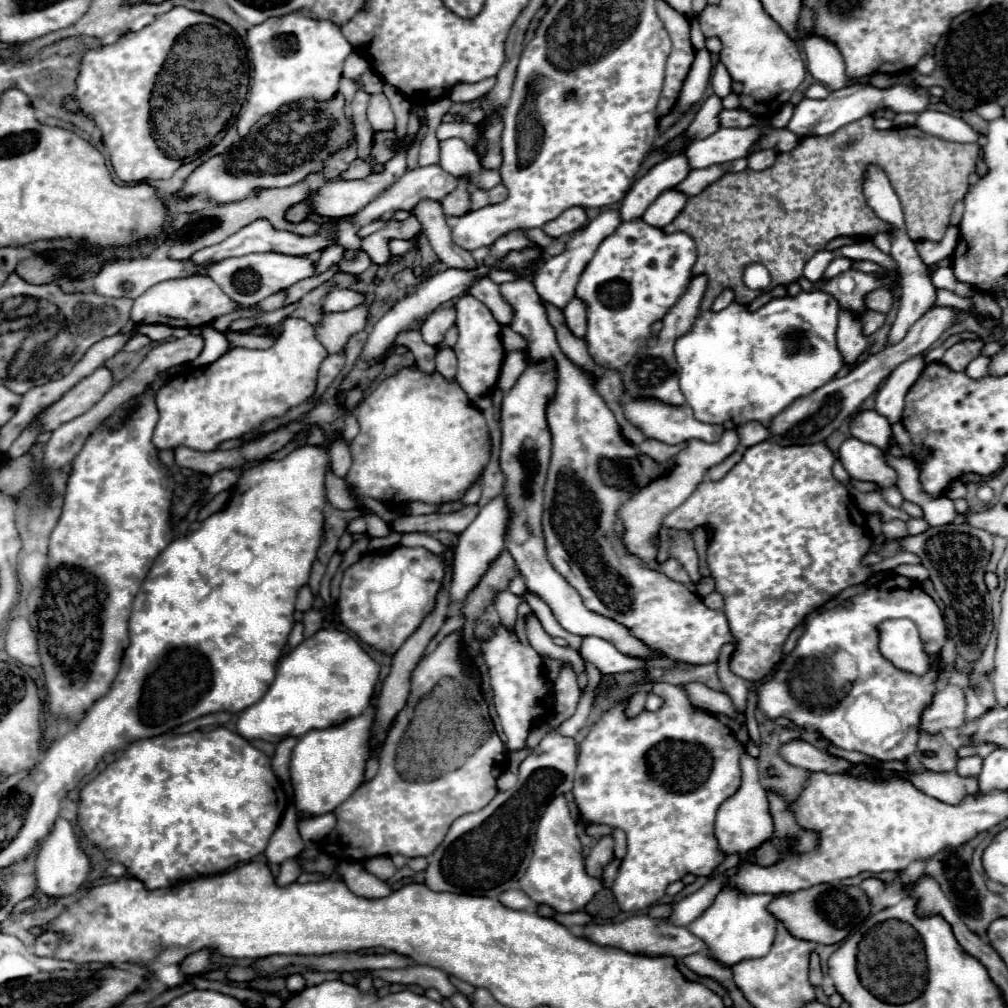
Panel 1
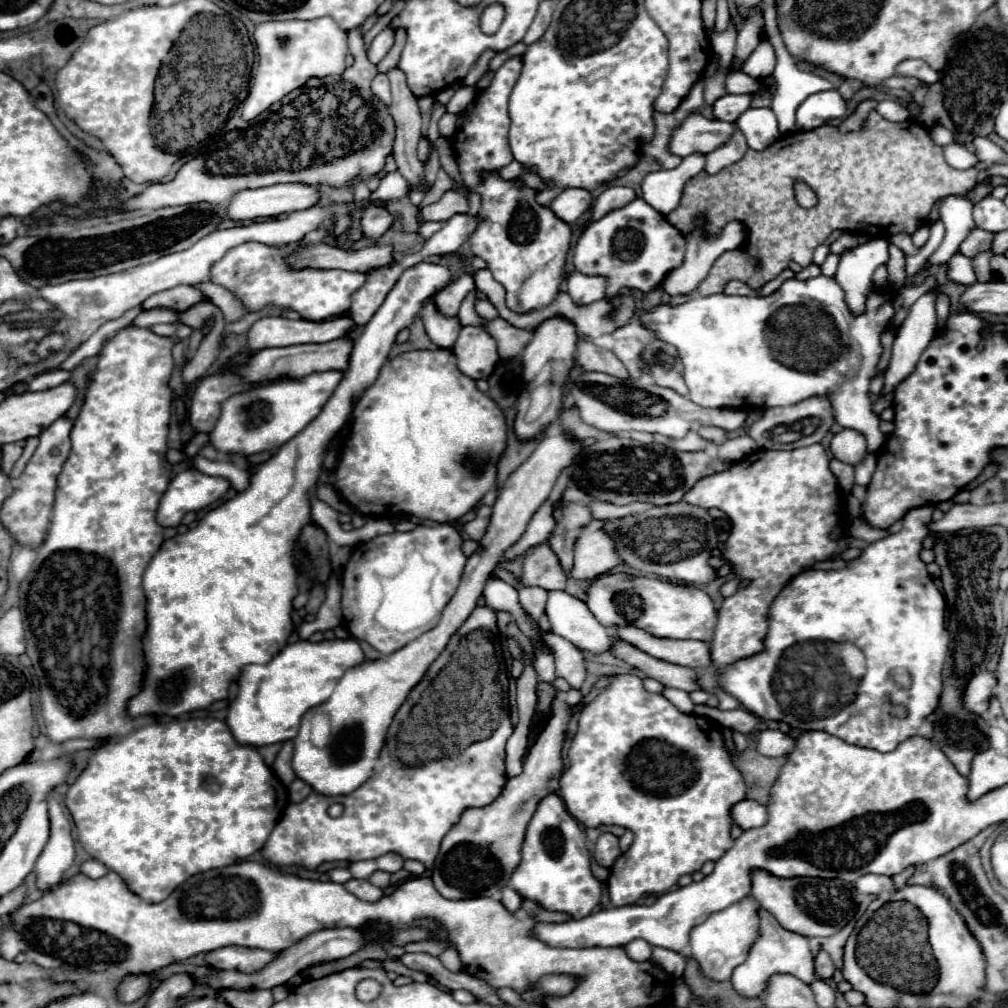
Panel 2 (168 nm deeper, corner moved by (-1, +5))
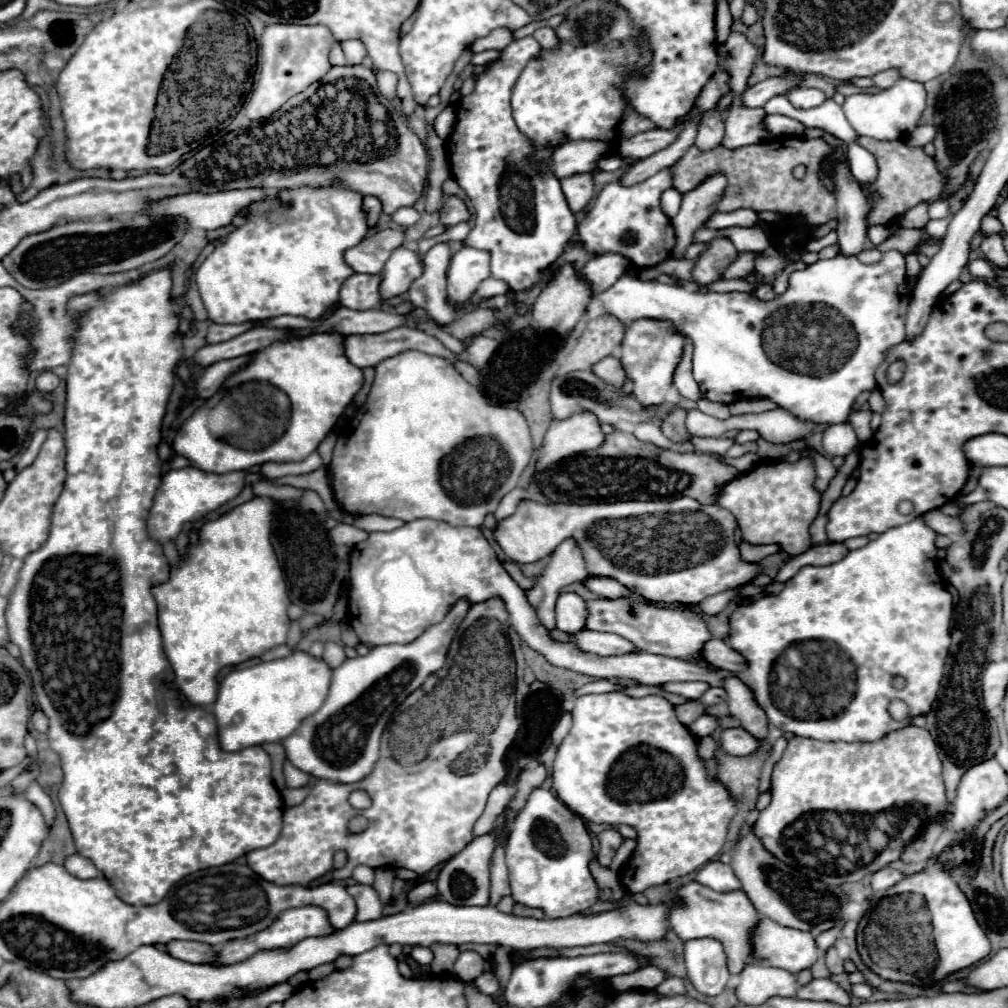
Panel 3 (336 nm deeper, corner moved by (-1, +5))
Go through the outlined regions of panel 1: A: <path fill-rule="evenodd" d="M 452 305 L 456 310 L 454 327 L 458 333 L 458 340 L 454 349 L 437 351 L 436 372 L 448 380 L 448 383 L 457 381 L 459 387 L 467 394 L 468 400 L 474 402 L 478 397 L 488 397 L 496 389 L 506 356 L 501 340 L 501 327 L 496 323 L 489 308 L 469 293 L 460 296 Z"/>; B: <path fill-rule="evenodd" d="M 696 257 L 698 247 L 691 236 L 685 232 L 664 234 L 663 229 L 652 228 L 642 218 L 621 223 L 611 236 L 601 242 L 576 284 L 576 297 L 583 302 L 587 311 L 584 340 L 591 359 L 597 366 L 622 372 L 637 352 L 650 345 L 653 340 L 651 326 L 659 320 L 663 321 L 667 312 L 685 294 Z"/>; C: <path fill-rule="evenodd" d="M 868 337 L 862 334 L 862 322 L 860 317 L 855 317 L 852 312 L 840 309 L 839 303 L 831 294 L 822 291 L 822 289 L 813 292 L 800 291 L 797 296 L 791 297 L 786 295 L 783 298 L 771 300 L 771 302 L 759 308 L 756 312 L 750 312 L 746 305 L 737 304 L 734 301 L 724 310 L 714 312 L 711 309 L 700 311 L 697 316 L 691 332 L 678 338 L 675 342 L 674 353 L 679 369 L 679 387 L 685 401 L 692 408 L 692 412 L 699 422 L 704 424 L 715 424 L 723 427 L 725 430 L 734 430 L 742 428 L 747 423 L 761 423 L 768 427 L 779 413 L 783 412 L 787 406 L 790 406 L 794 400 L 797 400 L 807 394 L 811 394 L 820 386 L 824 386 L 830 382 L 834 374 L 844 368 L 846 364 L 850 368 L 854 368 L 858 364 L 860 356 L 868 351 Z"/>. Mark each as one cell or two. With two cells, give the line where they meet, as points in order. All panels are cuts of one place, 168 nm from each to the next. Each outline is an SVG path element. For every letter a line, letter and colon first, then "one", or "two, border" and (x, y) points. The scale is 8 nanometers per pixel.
A: two, border (454, 349), (453, 353), (457, 360), (455, 380)
B: one
C: two, border (840, 309), (837, 317), (838, 324), (835, 341), (837, 352), (845, 363)

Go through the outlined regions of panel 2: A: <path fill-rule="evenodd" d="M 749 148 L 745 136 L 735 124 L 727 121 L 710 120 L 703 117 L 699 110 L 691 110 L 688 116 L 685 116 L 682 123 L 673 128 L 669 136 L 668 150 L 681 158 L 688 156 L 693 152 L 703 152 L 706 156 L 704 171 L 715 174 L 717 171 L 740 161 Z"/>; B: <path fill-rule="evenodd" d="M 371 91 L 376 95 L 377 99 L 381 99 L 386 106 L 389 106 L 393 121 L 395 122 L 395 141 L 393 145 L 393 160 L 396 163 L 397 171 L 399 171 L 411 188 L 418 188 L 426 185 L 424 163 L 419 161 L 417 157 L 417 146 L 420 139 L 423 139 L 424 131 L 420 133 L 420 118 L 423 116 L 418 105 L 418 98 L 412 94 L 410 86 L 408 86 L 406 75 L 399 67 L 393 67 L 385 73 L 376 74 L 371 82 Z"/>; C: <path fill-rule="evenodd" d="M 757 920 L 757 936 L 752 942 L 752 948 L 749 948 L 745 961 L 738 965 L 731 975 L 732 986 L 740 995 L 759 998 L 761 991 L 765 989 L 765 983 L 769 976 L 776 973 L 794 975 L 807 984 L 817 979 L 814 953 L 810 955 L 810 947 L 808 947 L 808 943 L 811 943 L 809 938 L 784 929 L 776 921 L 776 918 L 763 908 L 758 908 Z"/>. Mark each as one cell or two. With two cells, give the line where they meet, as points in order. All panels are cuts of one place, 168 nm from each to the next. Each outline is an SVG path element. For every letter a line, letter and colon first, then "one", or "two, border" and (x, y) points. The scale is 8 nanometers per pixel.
A: two, border (736, 127), (728, 138), (706, 154)
B: two, border (385, 74), (390, 84), (389, 105)
C: one

